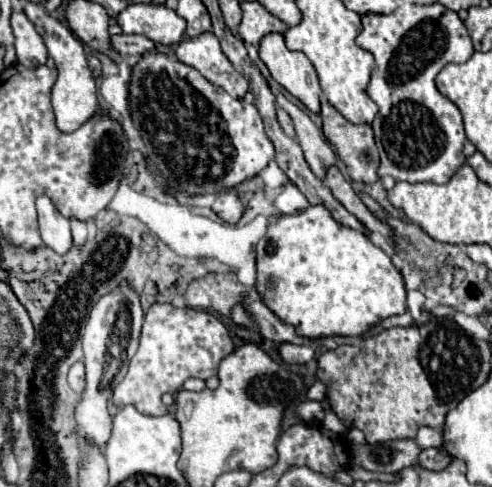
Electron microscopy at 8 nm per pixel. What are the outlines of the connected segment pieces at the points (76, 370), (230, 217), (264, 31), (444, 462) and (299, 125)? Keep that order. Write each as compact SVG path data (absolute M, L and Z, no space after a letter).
M81 361L71 365L71 369L69 369L69 385L77 393L81 393L81 389L85 389L85 367L83 367Z
M225 191L215 197L213 211L227 223L237 223L245 211L239 195L235 191Z
M259 1L241 3L243 21L239 25L239 35L249 45L259 45L259 41L269 33L285 33L287 27L281 19L273 17Z
M439 447L439 449L423 449L419 453L419 465L425 467L425 469L431 469L431 471L445 469L449 465L449 461L451 461L451 457L449 457L449 453L445 453L443 447Z
M277 93L277 105L283 107L289 113L289 117L293 119L297 141L303 149L303 155L305 155L311 171L319 179L323 179L325 169L329 169L329 165L335 163L335 153L333 153L331 145L327 143L327 139L323 139L323 131L317 129L315 123L297 105L293 105L289 99L285 99L283 93Z

